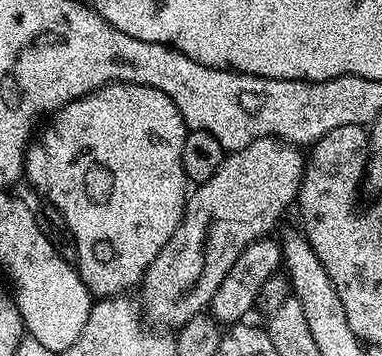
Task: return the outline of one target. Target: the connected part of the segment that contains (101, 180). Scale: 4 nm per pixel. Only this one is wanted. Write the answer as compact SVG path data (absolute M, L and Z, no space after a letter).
M106 84L104 88L99 88L96 92L91 92L88 96L83 96L79 100L69 102L65 107L60 108L46 121L47 129L43 132L43 137L36 139L27 145L27 157L23 163L26 183L31 183L43 197L46 203L53 205L61 214L65 214L65 222L69 222L71 240L75 244L75 252L79 255L77 267L79 276L85 282L85 286L95 298L106 298L108 296L122 296L130 293L131 287L138 285L144 274L149 270L153 258L161 254L161 246L173 238L173 230L183 217L183 211L187 208L187 197L189 195L189 181L185 170L181 166L181 150L185 150L185 138L189 131L186 122L181 118L181 110L169 98L169 94L161 94L153 86L141 86L140 84Z

